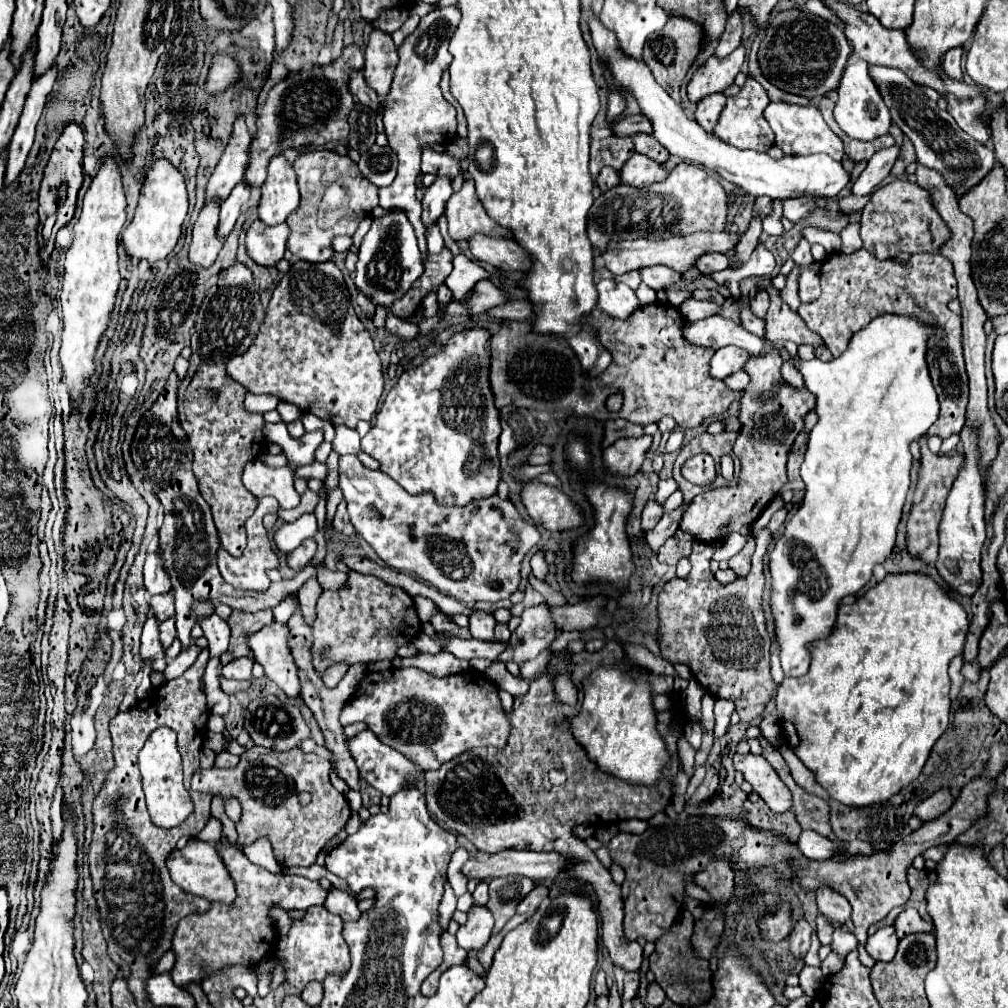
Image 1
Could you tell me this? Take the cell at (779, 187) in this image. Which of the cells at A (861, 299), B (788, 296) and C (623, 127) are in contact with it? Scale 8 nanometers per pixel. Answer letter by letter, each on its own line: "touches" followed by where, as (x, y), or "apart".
A: apart
B: apart
C: touches (648, 119)

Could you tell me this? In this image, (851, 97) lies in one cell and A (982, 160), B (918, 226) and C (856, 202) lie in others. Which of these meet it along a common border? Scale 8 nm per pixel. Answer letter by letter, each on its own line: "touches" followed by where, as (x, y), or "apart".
A: touches (880, 93)
B: apart
C: apart

